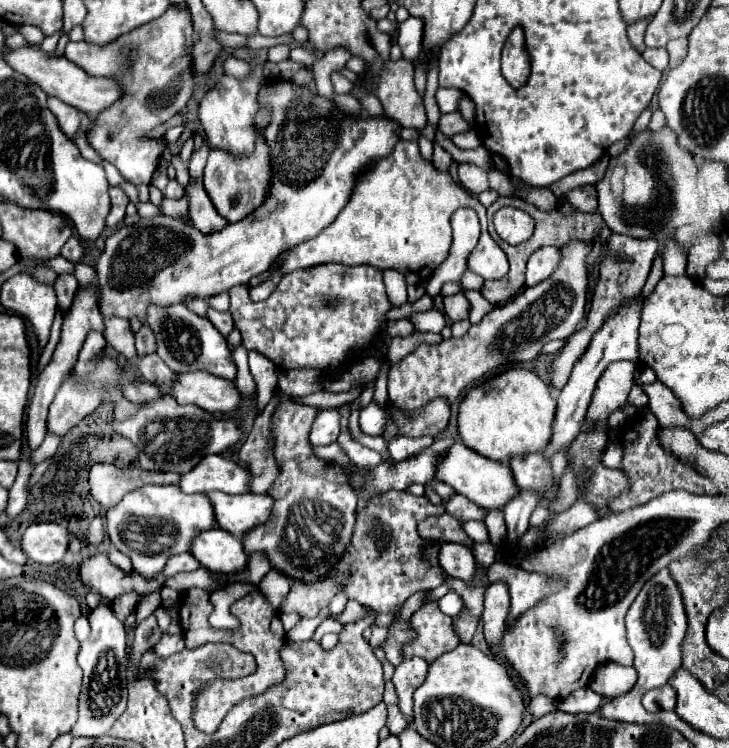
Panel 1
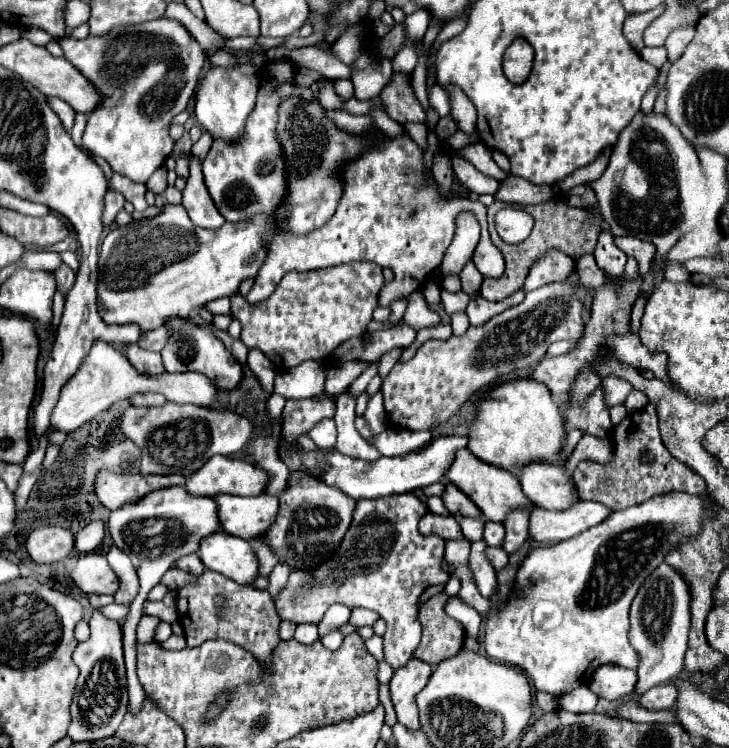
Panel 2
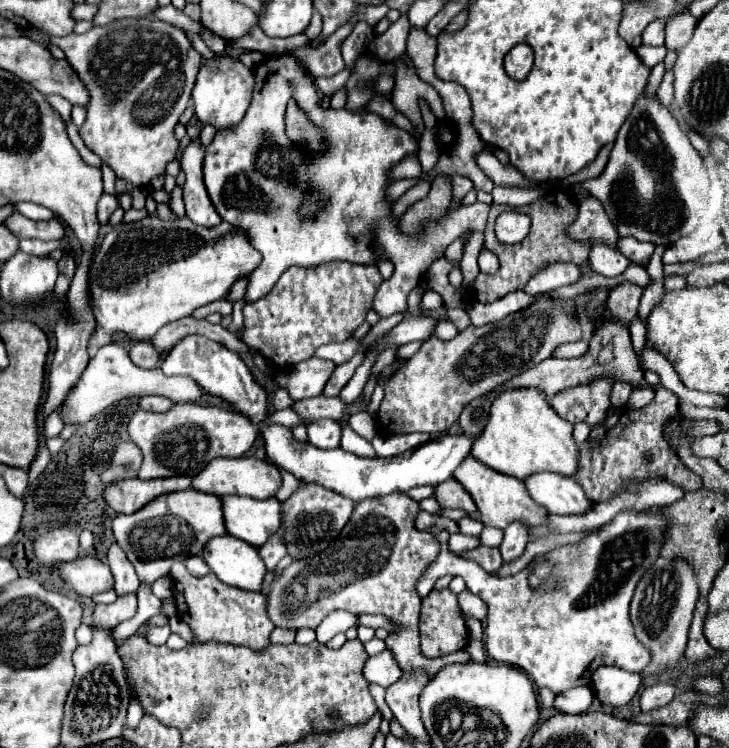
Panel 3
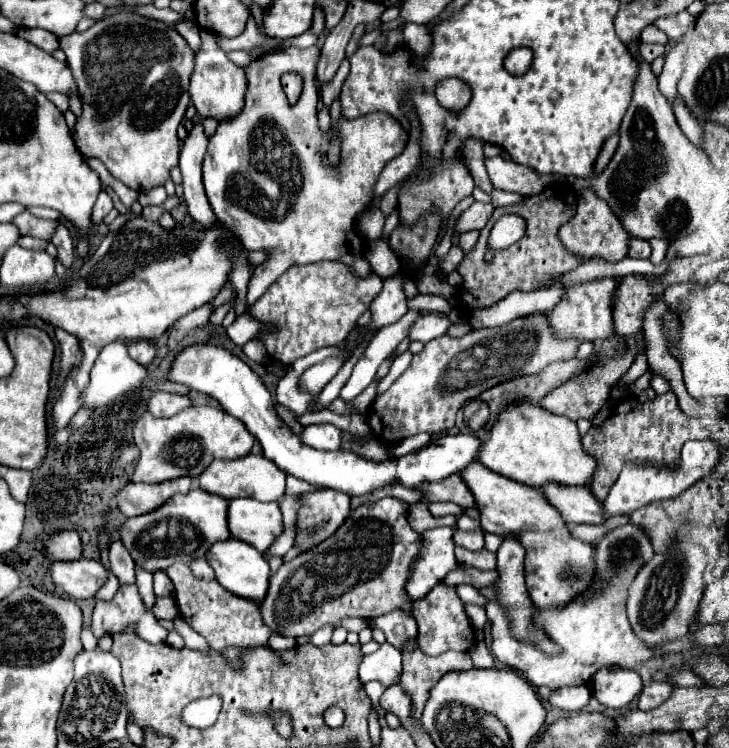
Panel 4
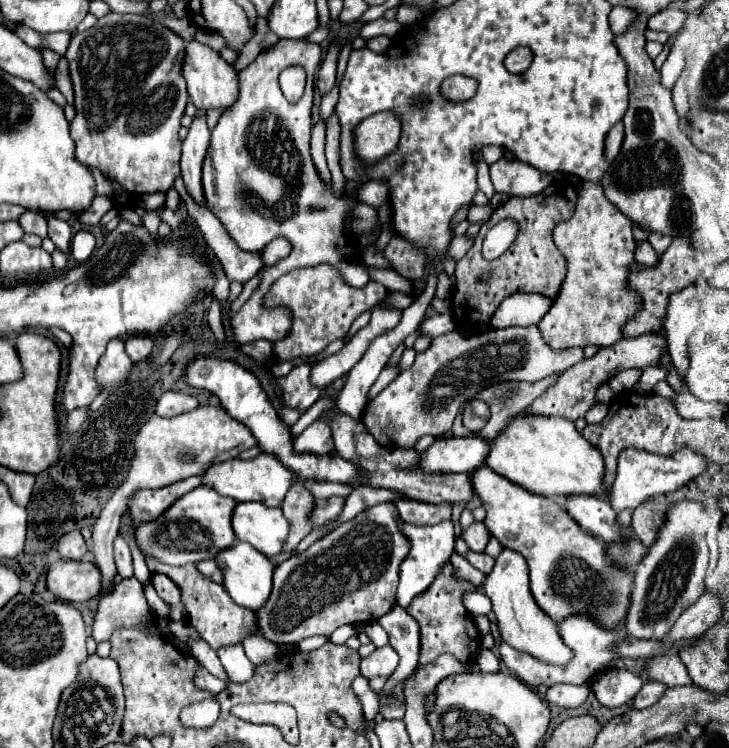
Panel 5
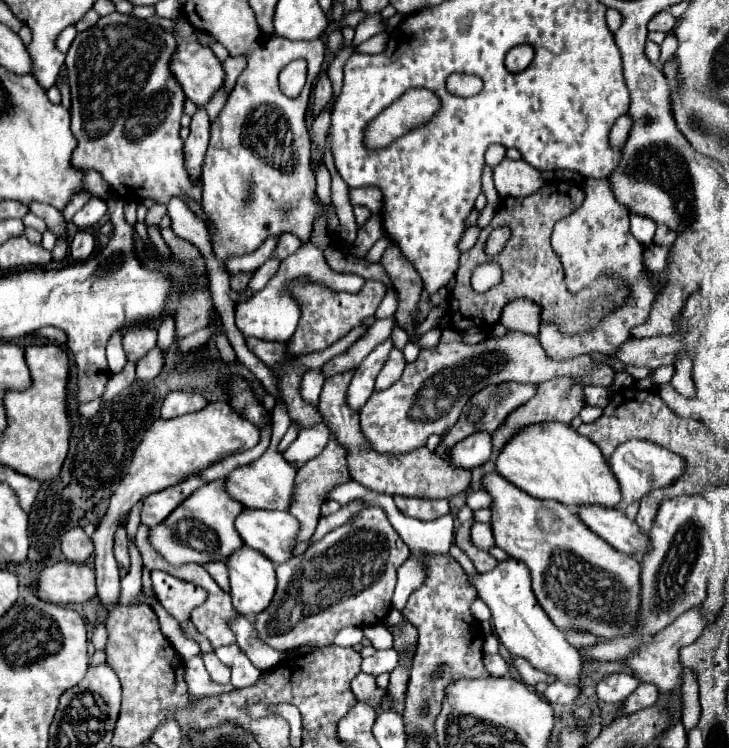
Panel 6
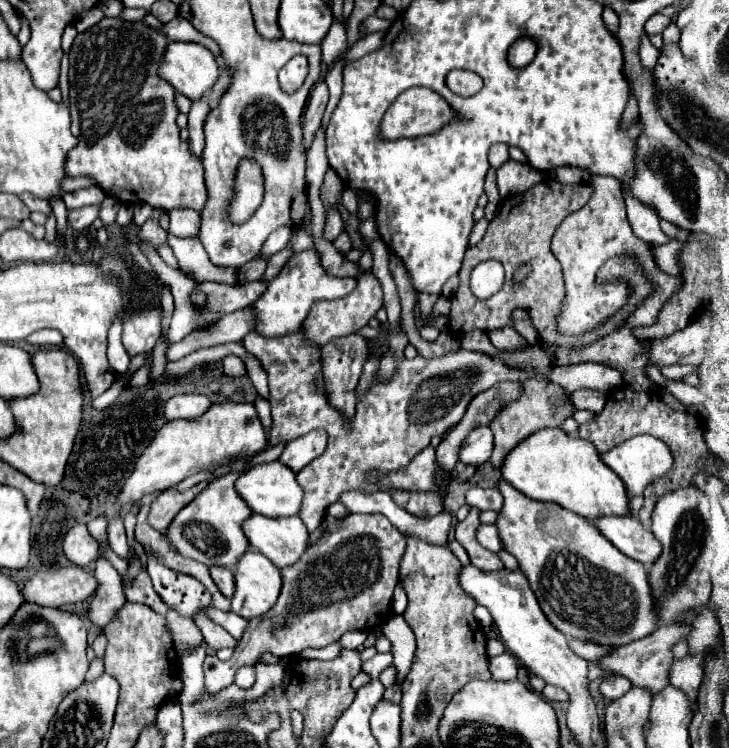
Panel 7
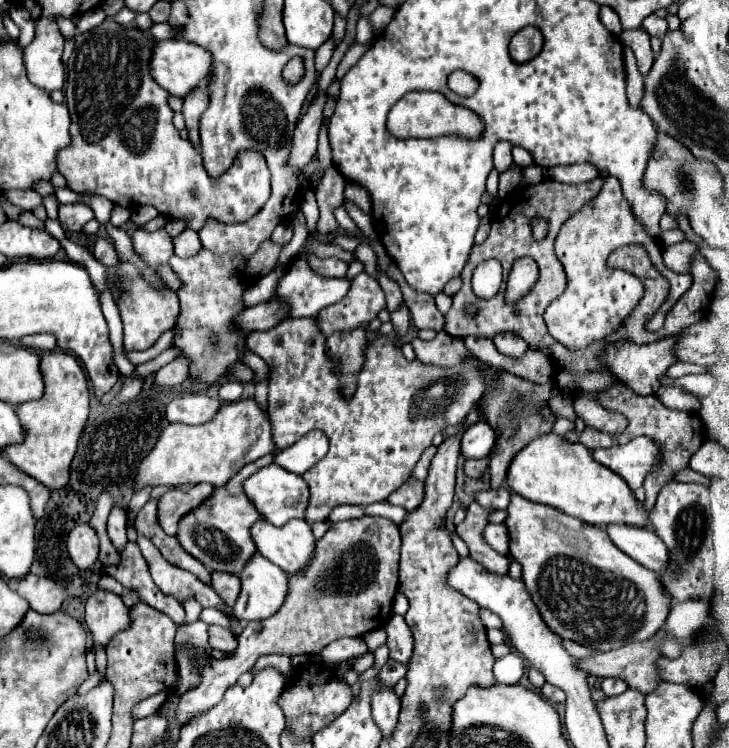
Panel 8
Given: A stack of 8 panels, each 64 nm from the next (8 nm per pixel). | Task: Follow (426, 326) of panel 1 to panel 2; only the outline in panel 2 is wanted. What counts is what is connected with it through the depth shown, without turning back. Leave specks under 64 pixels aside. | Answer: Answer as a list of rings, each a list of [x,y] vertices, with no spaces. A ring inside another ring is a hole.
[[[416,290],[408,296],[408,310],[404,314],[404,320],[414,328],[426,328],[426,326],[438,324],[440,316],[428,308],[424,294],[420,290]]]

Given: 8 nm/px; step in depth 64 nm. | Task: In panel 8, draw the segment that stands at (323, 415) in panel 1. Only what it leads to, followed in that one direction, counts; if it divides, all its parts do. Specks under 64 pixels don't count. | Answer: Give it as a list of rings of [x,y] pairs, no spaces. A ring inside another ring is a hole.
[[[308,432],[300,442],[290,448],[278,452],[274,456],[274,464],[280,464],[284,470],[294,474],[304,474],[328,452],[328,438],[324,432]]]

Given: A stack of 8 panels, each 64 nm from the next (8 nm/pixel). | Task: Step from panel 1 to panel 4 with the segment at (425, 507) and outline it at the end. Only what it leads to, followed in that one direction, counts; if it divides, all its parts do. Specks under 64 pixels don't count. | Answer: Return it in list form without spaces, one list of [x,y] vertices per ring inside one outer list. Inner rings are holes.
[[[382,498],[378,502],[368,502],[358,506],[356,512],[322,544],[302,552],[290,562],[284,562],[276,574],[272,574],[272,584],[268,596],[264,600],[264,608],[260,604],[262,620],[272,630],[272,634],[300,638],[310,636],[322,626],[336,626],[342,618],[374,618],[388,614],[392,610],[406,610],[410,614],[410,604],[404,584],[410,574],[410,564],[420,548],[420,534],[414,532],[406,520],[408,504],[396,498]],[[416,642],[406,644],[404,654],[404,672],[400,676],[400,688],[410,696],[412,702],[412,718],[420,724],[420,716],[424,710],[424,704],[428,700],[430,688],[452,670],[472,670],[472,660],[468,654],[447,651],[436,657],[424,656]]]

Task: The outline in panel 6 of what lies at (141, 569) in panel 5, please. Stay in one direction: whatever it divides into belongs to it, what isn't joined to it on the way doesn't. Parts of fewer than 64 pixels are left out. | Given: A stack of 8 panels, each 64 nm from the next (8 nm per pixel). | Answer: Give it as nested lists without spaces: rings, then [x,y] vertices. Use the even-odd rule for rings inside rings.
[[[141,501],[137,502],[133,506],[133,508],[131,509],[128,515],[128,519],[126,523],[126,531],[127,531],[128,539],[132,541],[135,541],[136,532],[141,524],[141,520],[140,520],[141,507],[142,507],[142,502]]]

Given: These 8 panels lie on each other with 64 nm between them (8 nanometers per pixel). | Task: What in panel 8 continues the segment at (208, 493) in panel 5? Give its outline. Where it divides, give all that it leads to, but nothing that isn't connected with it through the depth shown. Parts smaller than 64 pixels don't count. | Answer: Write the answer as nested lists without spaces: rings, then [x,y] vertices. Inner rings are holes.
[[[264,456],[248,464],[244,470],[240,470],[232,478],[232,484],[228,484],[228,488],[216,488],[216,492],[212,494],[212,500],[206,500],[202,508],[198,508],[196,512],[190,512],[190,516],[184,516],[184,520],[180,522],[180,532],[178,532],[180,544],[184,544],[184,550],[190,552],[196,560],[200,560],[210,572],[220,570],[228,574],[240,574],[246,562],[256,554],[256,544],[252,540],[250,528],[258,520],[262,520],[262,514],[246,496],[242,482],[254,472],[258,472],[260,468],[272,464],[272,460],[274,456]]]

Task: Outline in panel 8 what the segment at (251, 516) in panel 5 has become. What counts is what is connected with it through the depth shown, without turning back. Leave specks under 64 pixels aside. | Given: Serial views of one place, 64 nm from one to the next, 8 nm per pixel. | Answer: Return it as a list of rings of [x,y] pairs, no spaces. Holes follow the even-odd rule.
[[[260,520],[252,530],[252,538],[256,540],[258,552],[288,574],[302,572],[312,560],[316,546],[316,538],[306,520],[290,520],[284,528]]]

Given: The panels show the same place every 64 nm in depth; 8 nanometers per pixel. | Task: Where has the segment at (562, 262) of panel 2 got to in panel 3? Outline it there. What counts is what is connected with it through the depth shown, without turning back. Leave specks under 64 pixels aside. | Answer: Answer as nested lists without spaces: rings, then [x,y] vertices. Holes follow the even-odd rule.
[[[552,264],[544,270],[540,270],[540,274],[536,274],[528,286],[526,292],[528,294],[542,294],[560,286],[568,286],[568,284],[576,284],[582,278],[582,272],[578,266],[574,264]]]

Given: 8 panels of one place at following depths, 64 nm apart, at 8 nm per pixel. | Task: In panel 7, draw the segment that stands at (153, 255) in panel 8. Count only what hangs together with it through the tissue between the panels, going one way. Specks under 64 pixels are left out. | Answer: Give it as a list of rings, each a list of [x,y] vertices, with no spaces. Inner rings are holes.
[[[150,218],[144,226],[138,228],[138,238],[140,242],[148,242],[154,250],[158,250],[162,244],[166,244],[166,230],[162,230],[156,222],[156,218]]]

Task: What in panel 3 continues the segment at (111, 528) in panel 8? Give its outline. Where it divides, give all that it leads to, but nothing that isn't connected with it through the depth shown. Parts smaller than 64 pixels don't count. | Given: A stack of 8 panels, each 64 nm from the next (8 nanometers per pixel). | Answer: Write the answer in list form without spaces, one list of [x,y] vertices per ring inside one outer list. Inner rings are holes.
[[[112,544],[110,550],[108,550],[108,566],[114,574],[114,590],[118,596],[122,594],[128,594],[128,592],[136,592],[138,590],[138,576],[136,576],[136,570],[132,568],[130,560],[126,558],[124,550],[118,546],[118,544]]]

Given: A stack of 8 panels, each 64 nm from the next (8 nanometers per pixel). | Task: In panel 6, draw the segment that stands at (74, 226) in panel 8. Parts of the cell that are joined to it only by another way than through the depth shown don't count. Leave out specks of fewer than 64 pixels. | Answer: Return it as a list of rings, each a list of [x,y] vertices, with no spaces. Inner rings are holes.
[[[94,198],[94,200],[90,200],[80,212],[74,214],[72,222],[74,222],[80,230],[84,230],[84,228],[94,226],[104,214],[106,214],[106,202],[100,200],[100,198]]]

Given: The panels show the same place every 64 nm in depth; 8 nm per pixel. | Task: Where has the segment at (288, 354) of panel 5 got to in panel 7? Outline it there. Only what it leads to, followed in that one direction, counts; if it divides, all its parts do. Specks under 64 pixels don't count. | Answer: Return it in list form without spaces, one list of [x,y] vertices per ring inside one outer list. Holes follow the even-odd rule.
[[[362,274],[356,278],[356,288],[340,298],[340,300],[330,300],[330,302],[316,302],[312,312],[308,314],[308,320],[304,322],[304,332],[308,332],[308,340],[316,340],[316,344],[324,346],[328,340],[336,336],[348,336],[364,328],[370,318],[376,316],[376,312],[382,308],[382,286],[372,274]]]

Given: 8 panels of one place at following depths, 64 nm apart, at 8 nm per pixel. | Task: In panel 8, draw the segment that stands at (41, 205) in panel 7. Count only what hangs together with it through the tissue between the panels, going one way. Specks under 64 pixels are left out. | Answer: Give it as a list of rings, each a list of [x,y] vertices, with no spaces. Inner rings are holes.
[[[8,190],[4,192],[4,196],[8,200],[12,200],[12,204],[20,204],[20,208],[26,208],[26,210],[34,210],[36,206],[42,204],[42,196],[36,194],[34,190]]]

